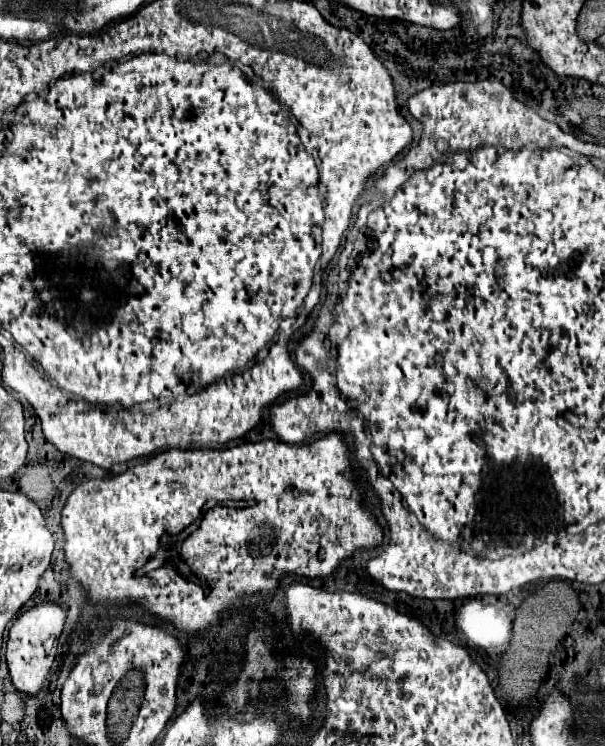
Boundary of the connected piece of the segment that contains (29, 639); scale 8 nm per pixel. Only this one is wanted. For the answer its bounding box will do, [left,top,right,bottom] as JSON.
[5,599,67,695]

